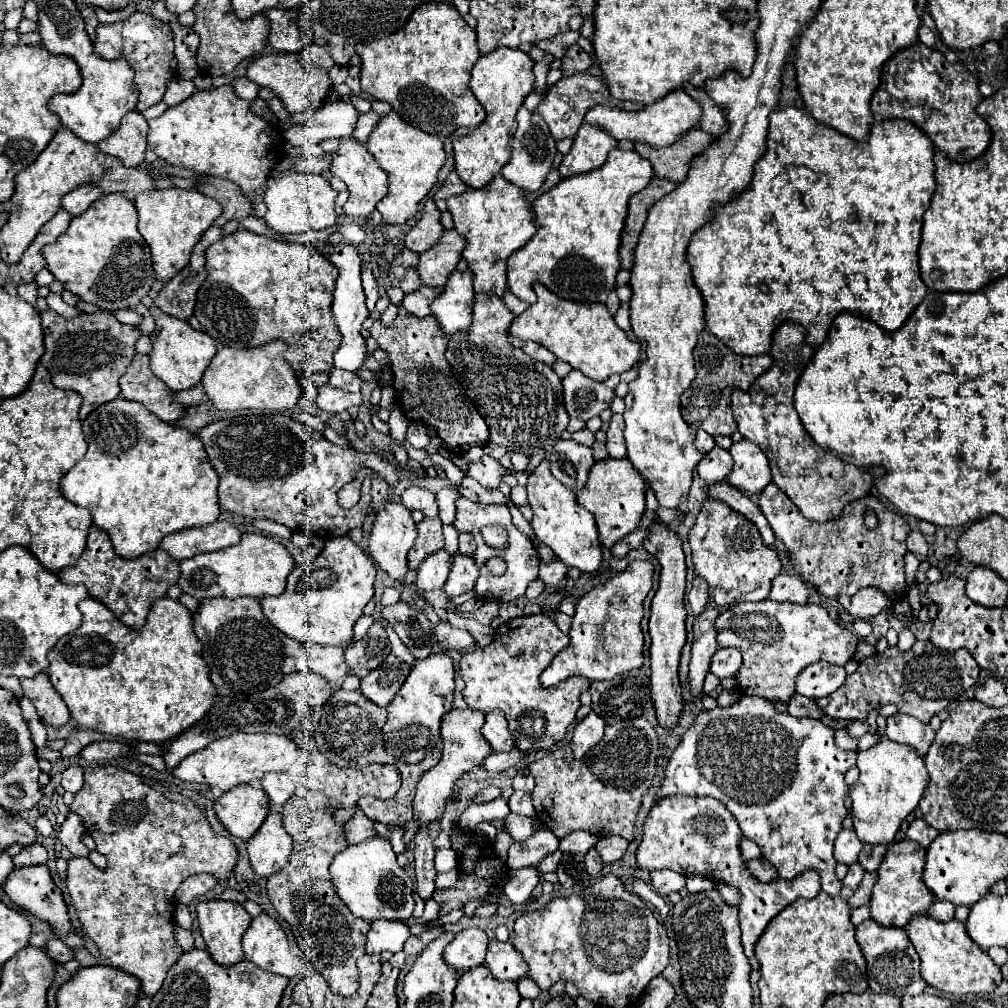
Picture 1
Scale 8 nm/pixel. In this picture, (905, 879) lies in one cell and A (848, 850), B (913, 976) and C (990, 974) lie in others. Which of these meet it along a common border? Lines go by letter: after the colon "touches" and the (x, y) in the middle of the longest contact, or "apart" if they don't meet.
A: apart
B: touches (886, 926)
C: touches (913, 916)

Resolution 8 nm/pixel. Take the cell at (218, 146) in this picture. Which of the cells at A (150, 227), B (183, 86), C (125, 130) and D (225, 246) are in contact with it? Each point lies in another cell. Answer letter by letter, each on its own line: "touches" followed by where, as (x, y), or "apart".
A: apart
B: touches (183, 100)
C: touches (147, 132)
D: apart

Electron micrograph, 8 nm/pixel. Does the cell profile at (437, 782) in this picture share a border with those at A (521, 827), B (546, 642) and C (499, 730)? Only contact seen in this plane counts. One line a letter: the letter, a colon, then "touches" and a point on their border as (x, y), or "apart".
A: apart
B: touches (476, 710)
C: touches (484, 735)

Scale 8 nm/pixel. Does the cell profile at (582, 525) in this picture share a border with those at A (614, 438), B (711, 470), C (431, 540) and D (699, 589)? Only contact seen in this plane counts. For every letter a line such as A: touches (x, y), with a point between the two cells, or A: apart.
A: apart
B: apart
C: apart
D: apart

